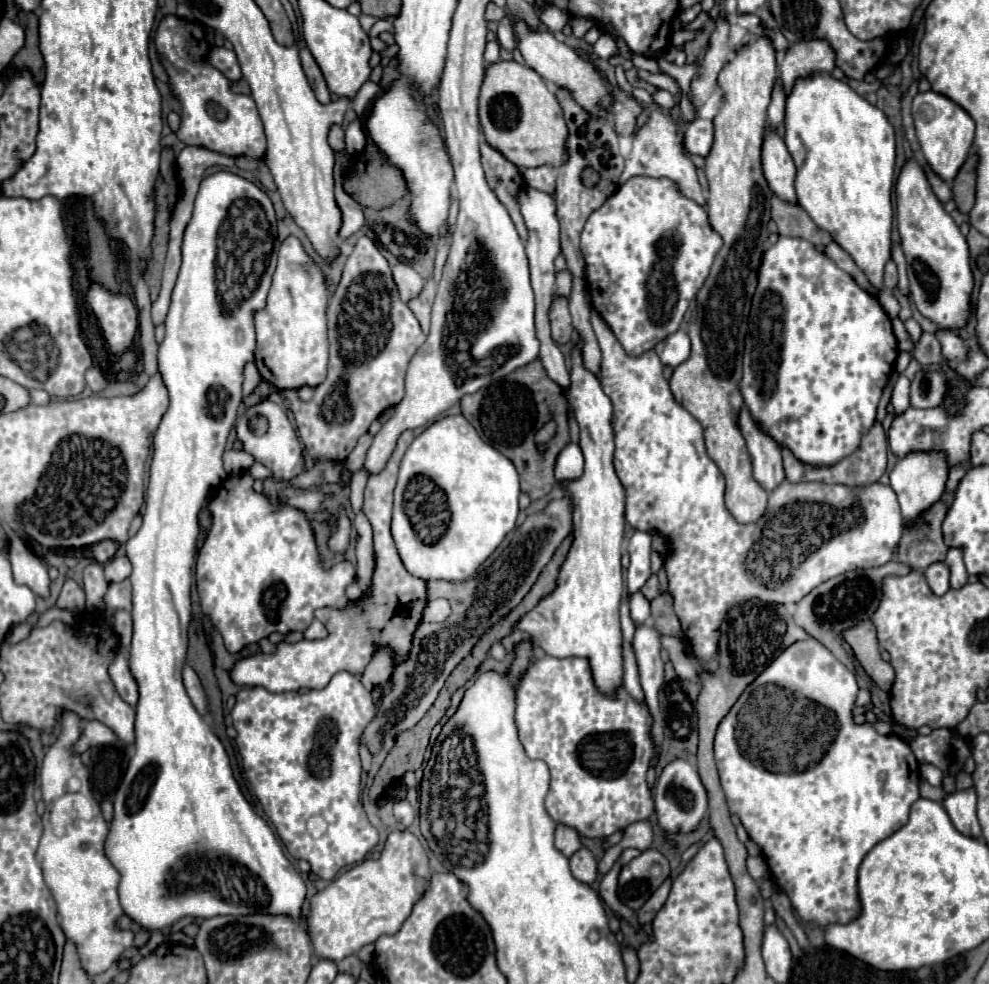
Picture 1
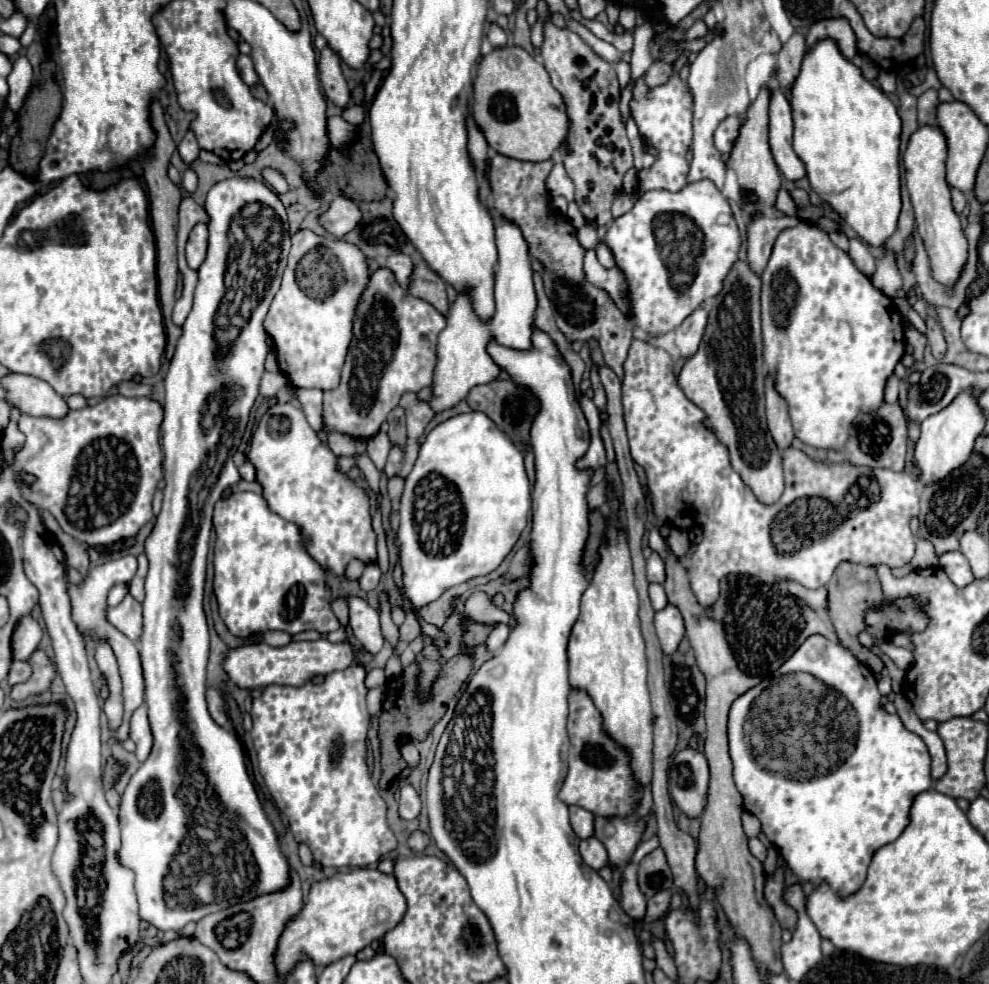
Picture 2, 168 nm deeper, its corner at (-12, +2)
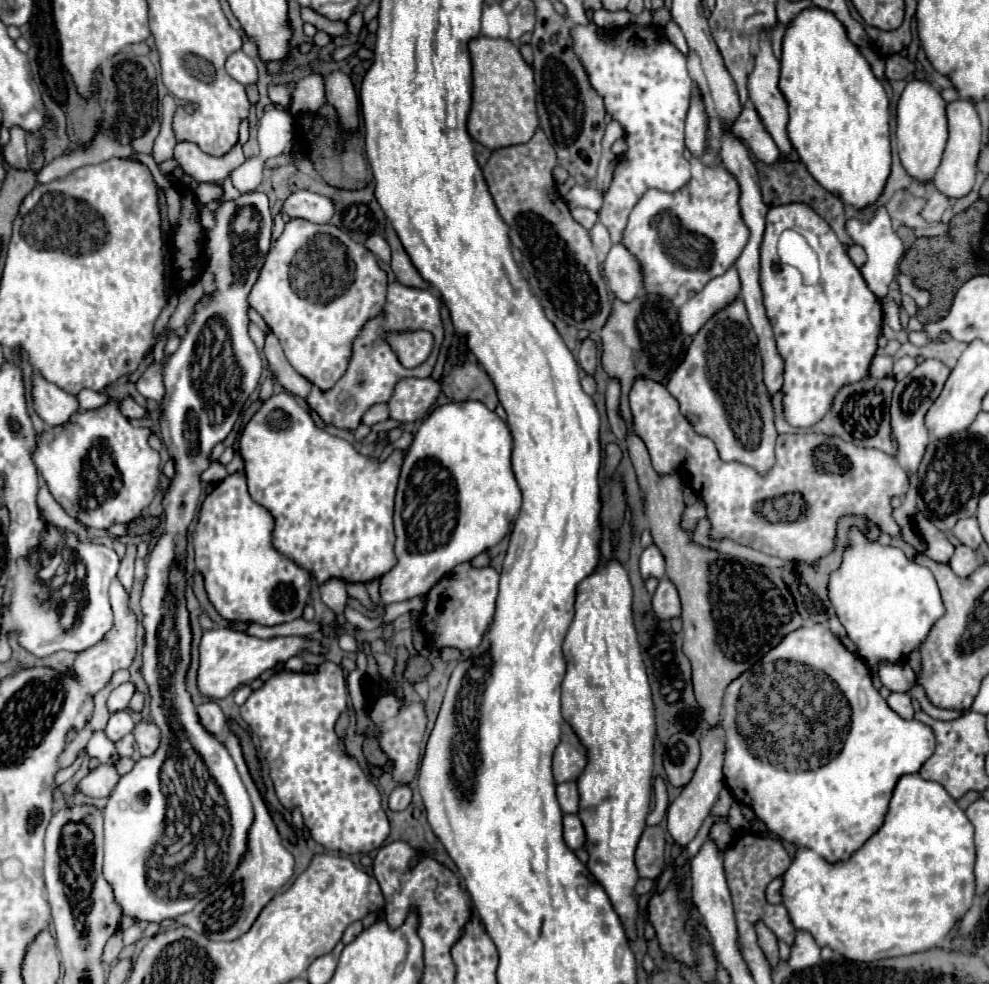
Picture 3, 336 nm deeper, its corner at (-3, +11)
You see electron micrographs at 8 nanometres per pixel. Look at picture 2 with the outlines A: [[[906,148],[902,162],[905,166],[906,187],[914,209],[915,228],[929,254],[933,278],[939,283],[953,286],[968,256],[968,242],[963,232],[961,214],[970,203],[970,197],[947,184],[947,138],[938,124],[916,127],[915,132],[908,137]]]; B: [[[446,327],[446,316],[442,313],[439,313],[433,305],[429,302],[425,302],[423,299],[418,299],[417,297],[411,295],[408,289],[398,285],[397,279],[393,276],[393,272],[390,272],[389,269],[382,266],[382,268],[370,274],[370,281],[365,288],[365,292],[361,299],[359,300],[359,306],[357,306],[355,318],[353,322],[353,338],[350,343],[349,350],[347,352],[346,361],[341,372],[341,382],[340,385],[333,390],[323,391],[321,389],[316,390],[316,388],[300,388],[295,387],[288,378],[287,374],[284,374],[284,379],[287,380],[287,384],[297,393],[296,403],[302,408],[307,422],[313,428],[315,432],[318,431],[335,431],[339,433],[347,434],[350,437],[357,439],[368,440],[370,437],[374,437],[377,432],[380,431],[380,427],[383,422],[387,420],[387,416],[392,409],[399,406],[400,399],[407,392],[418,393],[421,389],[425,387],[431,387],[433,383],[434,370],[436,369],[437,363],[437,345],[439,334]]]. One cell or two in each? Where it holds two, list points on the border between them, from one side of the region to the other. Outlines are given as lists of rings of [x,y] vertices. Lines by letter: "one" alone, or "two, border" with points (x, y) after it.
A: two, border (950, 188), (950, 205), (960, 215)
B: two, border (324, 391), (321, 410), (325, 430)

